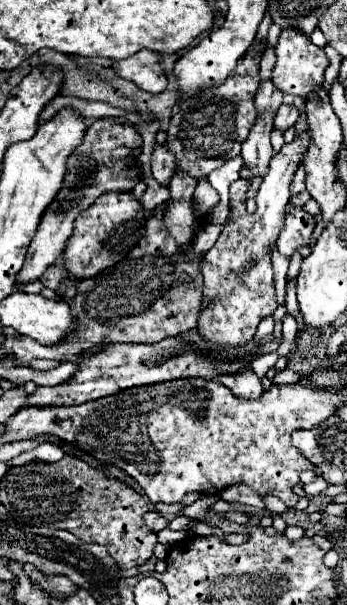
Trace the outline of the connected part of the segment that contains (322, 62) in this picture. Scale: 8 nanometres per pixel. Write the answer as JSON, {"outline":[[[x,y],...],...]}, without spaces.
{"outline":[[[285,28],[279,36],[279,42],[275,46],[277,52],[277,64],[273,68],[273,82],[283,90],[283,94],[293,96],[307,96],[317,82],[323,82],[323,72],[329,66],[329,60],[325,56],[325,50],[315,46],[309,36],[305,36],[299,28]]]}

